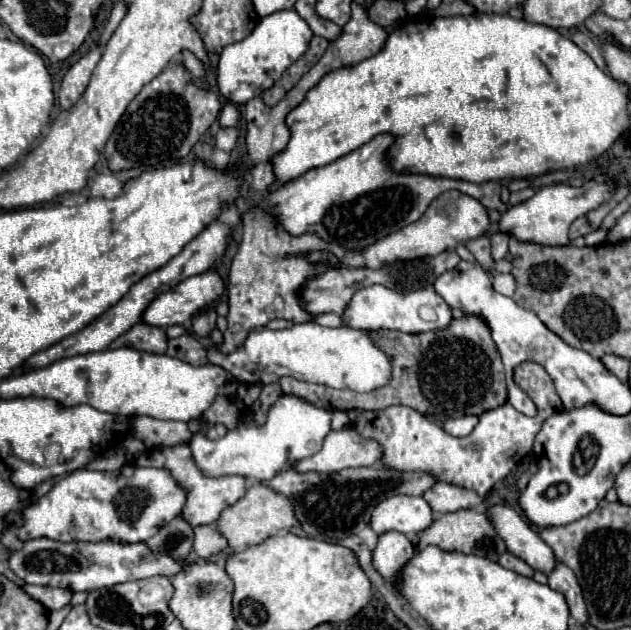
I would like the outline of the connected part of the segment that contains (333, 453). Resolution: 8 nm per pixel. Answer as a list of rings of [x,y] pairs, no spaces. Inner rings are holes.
[[[346,427],[342,431],[330,431],[322,449],[316,455],[298,461],[294,471],[334,473],[348,467],[372,467],[380,459],[382,445],[378,441],[358,435],[354,427]]]

